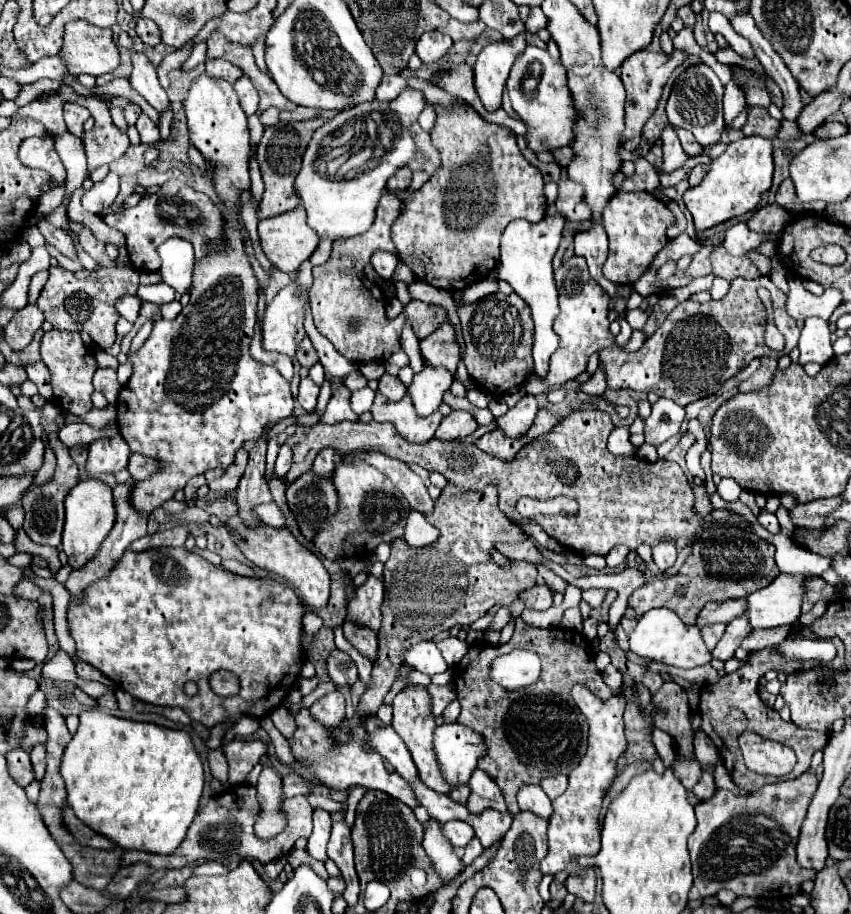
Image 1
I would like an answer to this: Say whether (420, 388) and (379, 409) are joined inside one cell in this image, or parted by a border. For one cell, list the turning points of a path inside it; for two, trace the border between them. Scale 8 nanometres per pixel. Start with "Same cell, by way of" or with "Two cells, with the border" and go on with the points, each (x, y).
Two cells, with the border (406, 393), (409, 393), (411, 395), (417, 414), (420, 414), (421, 416), (425, 417), (434, 414), (438, 410)

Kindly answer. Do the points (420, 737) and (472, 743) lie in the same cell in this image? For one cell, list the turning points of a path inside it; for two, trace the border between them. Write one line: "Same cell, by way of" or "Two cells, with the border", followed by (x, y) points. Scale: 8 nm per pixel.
Two cells, with the border (436, 726), (433, 732), (434, 757), (437, 759), (442, 781), (445, 781), (446, 785), (449, 785), (451, 788)

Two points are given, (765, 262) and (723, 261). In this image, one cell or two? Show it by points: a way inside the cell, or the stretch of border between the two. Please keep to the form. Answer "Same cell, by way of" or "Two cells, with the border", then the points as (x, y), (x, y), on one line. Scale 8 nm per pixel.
Two cells, with the border (746, 255), (759, 268), (760, 272), (762, 272), (762, 276)

